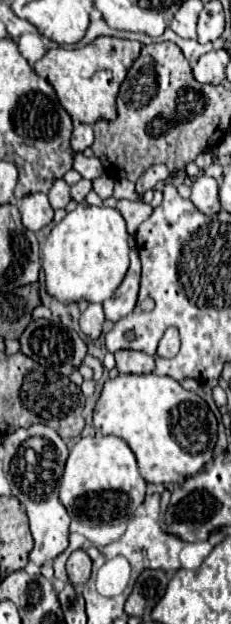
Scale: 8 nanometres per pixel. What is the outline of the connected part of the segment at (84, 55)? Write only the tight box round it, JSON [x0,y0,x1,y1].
[33,37,141,125]

